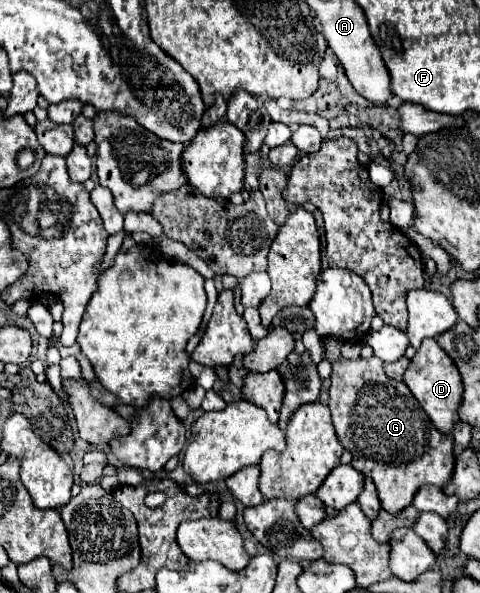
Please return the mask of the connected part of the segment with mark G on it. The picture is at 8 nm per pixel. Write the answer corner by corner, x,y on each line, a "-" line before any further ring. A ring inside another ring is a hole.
358,358
358,360
344,360
338,362
338,366
332,366
330,376
330,412
334,420
334,428
338,434
338,440
344,448
352,452
352,466
362,472
364,476
370,476
376,484
382,508
390,514
400,514
406,506
412,504
414,494
420,486
438,486
450,482
454,472
454,438
448,434
442,434
436,430
436,426
430,422
428,414
422,410
418,400
412,396
408,386
404,382
394,382
386,376
380,358

